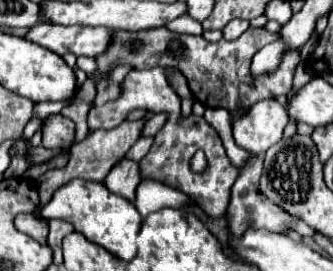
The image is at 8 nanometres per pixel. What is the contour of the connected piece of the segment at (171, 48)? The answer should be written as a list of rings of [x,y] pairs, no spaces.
[[[164,26],[146,28],[140,32],[116,32],[116,44],[112,44],[112,48],[108,48],[108,52],[104,52],[104,56],[96,58],[96,72],[86,78],[82,88],[76,92],[76,100],[70,106],[64,106],[60,114],[70,118],[76,124],[76,140],[74,142],[84,140],[84,136],[88,134],[86,116],[96,98],[96,82],[106,78],[108,70],[122,66],[122,64],[130,64],[136,70],[148,70],[154,66],[176,66],[186,76],[192,94],[202,104],[214,106],[214,108],[222,106],[226,110],[236,110],[238,106],[248,106],[248,104],[252,106],[264,98],[286,96],[292,90],[292,74],[294,74],[296,64],[300,62],[298,52],[286,54],[280,68],[272,76],[262,76],[258,80],[250,78],[252,56],[264,44],[270,44],[276,38],[278,38],[276,34],[270,34],[264,28],[248,28],[238,40],[232,40],[232,42],[220,40],[216,44],[206,42],[202,36],[176,34]]]

